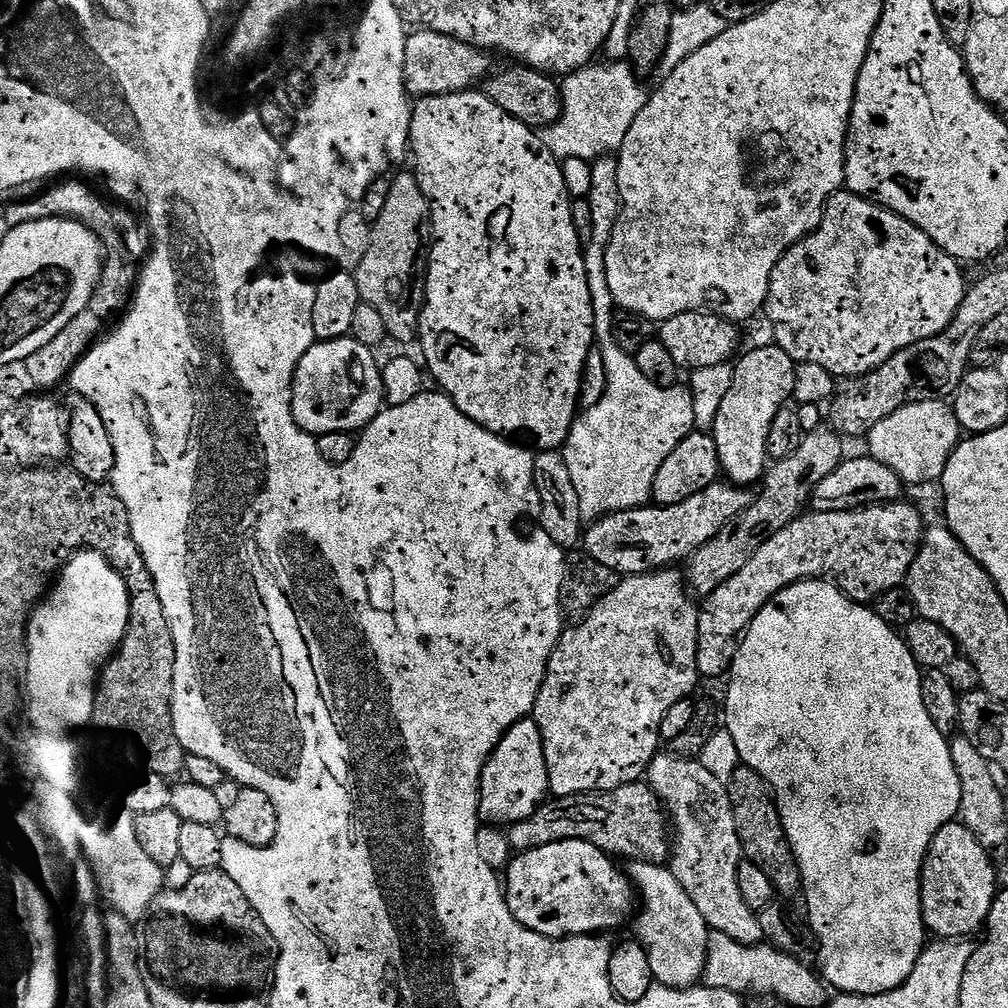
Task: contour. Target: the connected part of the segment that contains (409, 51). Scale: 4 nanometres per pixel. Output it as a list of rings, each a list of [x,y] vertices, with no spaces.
[[[413,31],[406,42],[404,84],[408,88],[409,97],[472,90],[493,71],[494,65],[488,61],[489,53],[485,49],[475,48],[465,40],[456,40],[453,36],[441,32],[419,31]]]

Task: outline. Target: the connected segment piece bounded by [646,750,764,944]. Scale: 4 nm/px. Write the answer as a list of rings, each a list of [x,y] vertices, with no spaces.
[[[667,750],[661,751],[651,764],[648,765],[646,773],[646,783],[653,788],[656,796],[663,802],[664,807],[670,817],[671,827],[674,829],[674,849],[670,854],[670,867],[672,873],[678,878],[678,882],[682,882],[682,886],[686,890],[686,894],[690,894],[690,900],[698,906],[699,913],[706,918],[709,929],[712,932],[721,932],[730,938],[734,938],[743,944],[759,944],[764,940],[764,931],[760,925],[760,917],[756,911],[750,906],[746,906],[746,898],[742,898],[742,890],[738,890],[738,866],[742,859],[742,849],[740,839],[738,838],[738,830],[736,829],[736,819],[734,818],[734,810],[732,809],[732,793],[729,785],[725,781],[714,778],[714,774],[710,774],[710,770],[706,770],[706,766],[702,766],[699,759],[688,756],[671,756]]]

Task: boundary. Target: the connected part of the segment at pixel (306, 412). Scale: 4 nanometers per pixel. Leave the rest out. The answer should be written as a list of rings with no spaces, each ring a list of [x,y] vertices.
[[[351,335],[337,340],[322,340],[310,346],[298,362],[298,370],[292,379],[292,412],[304,432],[319,438],[335,432],[359,433],[359,428],[367,429],[376,415],[385,407],[382,364],[376,361],[377,353],[362,342],[353,340]]]

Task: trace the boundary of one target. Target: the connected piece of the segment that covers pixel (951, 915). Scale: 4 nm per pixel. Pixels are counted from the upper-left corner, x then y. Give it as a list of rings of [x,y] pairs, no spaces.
[[[953,822],[942,826],[938,834],[934,834],[934,842],[930,842],[930,850],[924,859],[920,871],[920,901],[922,902],[922,918],[924,927],[933,937],[941,940],[963,940],[975,937],[975,932],[985,927],[988,915],[996,901],[998,891],[998,868],[992,865],[989,849],[985,848],[971,830],[963,822]]]

